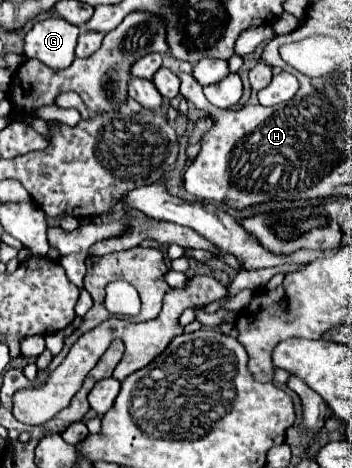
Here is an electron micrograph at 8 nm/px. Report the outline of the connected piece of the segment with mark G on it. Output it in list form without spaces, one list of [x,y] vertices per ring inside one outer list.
[[[48,18],[36,22],[34,28],[24,38],[24,56],[38,58],[52,70],[64,70],[74,60],[78,26],[62,18]]]

